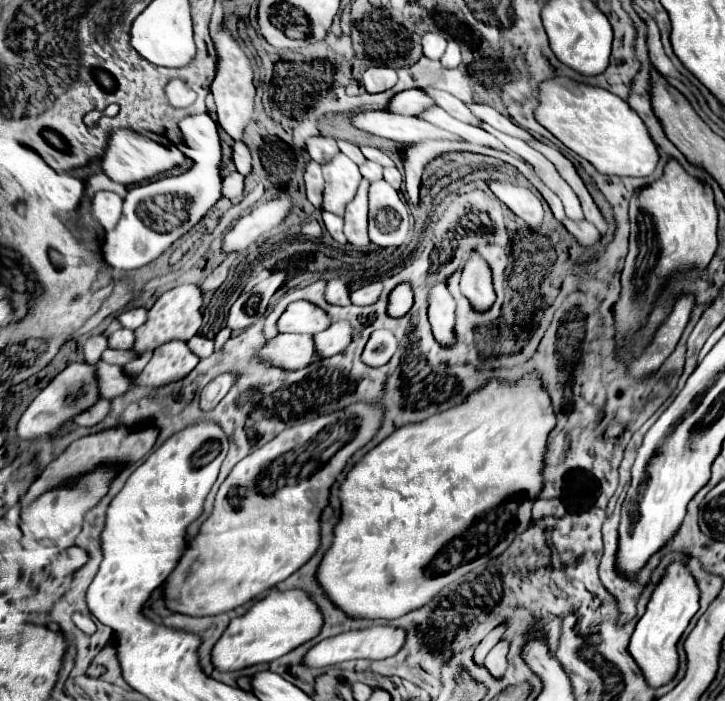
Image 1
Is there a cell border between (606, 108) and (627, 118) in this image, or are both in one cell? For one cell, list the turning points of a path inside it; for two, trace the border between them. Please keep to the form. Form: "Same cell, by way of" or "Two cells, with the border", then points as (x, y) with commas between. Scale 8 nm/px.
Same cell, by way of (605, 112)

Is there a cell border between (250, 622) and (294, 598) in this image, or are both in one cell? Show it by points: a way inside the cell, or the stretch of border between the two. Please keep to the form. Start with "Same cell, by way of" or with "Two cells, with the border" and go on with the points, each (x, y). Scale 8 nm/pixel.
Same cell, by way of (272, 606)

